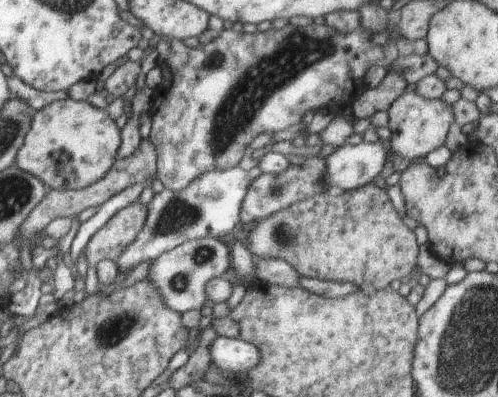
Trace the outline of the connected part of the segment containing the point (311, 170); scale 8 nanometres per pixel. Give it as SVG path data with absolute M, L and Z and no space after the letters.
M321 156L308 157L303 168L292 165L284 173L273 176L272 174L259 173L255 182L251 184L251 190L248 192L248 198L244 200L241 207L241 222L251 222L265 220L273 213L286 209L295 203L300 203L313 195L325 192L320 178L324 173L325 158Z

